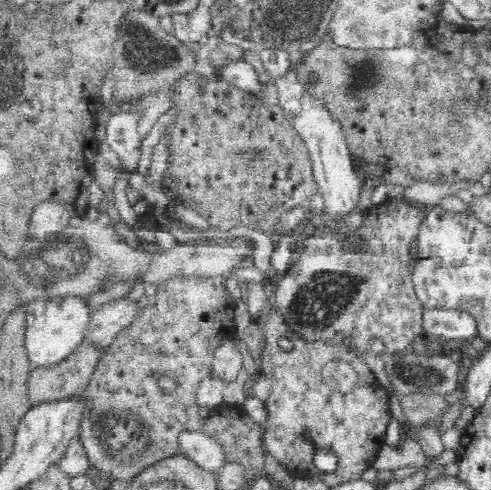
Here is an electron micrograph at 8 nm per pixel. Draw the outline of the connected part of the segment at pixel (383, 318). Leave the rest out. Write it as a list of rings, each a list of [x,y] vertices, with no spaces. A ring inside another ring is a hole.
[[[389,200],[384,205],[374,208],[374,214],[378,218],[376,230],[372,226],[373,207],[366,213],[366,219],[359,232],[365,240],[369,241],[366,249],[349,250],[344,243],[338,243],[332,233],[326,231],[318,237],[310,237],[305,240],[305,246],[300,258],[294,262],[294,266],[285,272],[278,284],[274,287],[274,302],[278,312],[286,319],[295,334],[303,336],[307,342],[329,341],[331,344],[357,348],[359,351],[374,338],[380,339],[386,352],[402,351],[410,347],[415,338],[425,335],[422,326],[424,306],[416,296],[412,280],[412,263],[415,259],[415,242],[419,234],[419,226],[424,220],[427,209],[415,204],[409,204],[406,200]]]

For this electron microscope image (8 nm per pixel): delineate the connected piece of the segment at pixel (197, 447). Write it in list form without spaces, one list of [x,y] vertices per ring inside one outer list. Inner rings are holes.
[[[200,429],[184,431],[184,434],[180,434],[180,451],[178,453],[214,473],[226,464],[226,458],[222,456],[220,444],[214,439],[214,435],[205,434]]]

